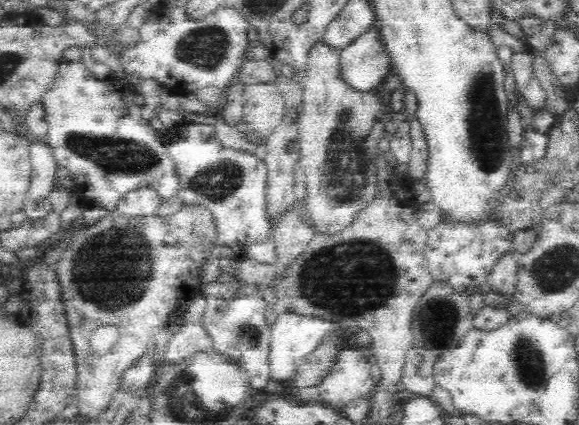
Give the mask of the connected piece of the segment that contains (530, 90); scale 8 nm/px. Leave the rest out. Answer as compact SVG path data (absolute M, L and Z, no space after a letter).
M530 51L514 53L507 65L512 68L515 86L525 98L525 103L532 113L544 110L546 95L534 74Z

